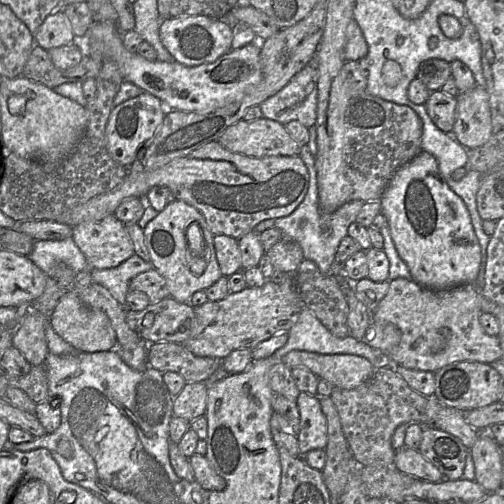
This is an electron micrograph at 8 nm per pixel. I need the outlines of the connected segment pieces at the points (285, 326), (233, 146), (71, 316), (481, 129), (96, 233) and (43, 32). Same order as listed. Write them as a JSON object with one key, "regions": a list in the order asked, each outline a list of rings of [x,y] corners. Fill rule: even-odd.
{"regions":[[[[267,280],[261,287],[246,287],[240,292],[230,292],[222,300],[194,307],[190,337],[181,344],[196,356],[223,360],[234,350],[253,349],[276,334],[287,333],[303,307],[306,306],[296,288],[292,293],[283,293],[279,284]]],[[[264,117],[253,121],[241,119],[228,127],[218,142],[231,152],[256,158],[298,156],[301,149],[283,124]]],[[[74,293],[63,295],[49,316],[53,330],[67,343],[81,352],[101,352],[117,347],[116,333],[109,317],[97,308],[85,305]]],[[[477,85],[458,93],[452,133],[458,143],[470,149],[484,145],[495,132],[485,87]]],[[[114,215],[74,226],[71,238],[91,269],[114,268],[134,255],[125,225]]],[[[62,8],[46,17],[34,34],[35,44],[45,50],[66,46],[76,42],[71,23]]]]}

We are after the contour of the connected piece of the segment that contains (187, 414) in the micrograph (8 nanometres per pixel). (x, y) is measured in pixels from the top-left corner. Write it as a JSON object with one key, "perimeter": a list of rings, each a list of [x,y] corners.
{"perimeter":[[[186,382],[182,391],[173,398],[173,416],[192,422],[205,416],[208,386],[204,382]]]}

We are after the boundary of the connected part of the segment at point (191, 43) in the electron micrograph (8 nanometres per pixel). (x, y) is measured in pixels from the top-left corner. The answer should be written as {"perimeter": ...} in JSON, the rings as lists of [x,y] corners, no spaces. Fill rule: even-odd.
{"perimeter":[[[203,15],[179,16],[162,19],[159,36],[175,61],[186,66],[211,63],[231,50],[232,27],[227,21]]]}

